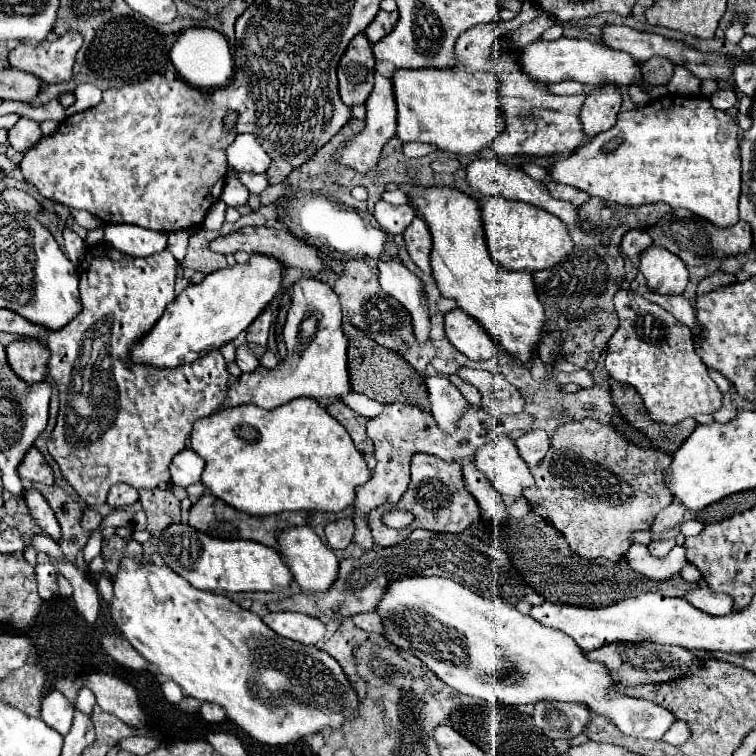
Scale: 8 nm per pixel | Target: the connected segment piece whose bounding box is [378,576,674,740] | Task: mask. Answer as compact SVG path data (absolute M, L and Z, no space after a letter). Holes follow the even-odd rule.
M402 578L386 592L378 604L378 614L390 644L412 652L460 694L484 698L496 706L534 704L538 700L582 702L596 714L610 718L620 732L648 740L660 740L674 724L674 716L662 706L618 694L606 668L586 660L570 636L534 622L502 600L482 598L450 578ZM478 674L490 678L490 684L480 684Z

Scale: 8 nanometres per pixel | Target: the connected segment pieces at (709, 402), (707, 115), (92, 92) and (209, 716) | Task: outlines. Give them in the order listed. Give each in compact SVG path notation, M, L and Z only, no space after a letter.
M618 290L614 304L620 328L606 348L610 376L636 388L652 422L674 426L694 414L714 414L722 406L722 394L696 354L690 330L680 326L662 306L630 290Z
M666 96L662 98L662 102L656 100L642 108L620 112L618 122L610 130L594 136L590 142L576 148L568 158L558 160L552 168L552 178L620 206L666 202L672 208L686 208L720 228L728 228L738 222L738 124L736 118L714 108L704 96Z
M82 84L82 86L78 86L78 88L74 90L74 94L76 94L76 102L74 102L72 108L66 110L68 116L74 114L74 112L82 112L82 110L86 110L86 108L90 108L90 106L96 106L96 104L102 100L102 92L100 92L96 86L92 86L92 84Z
M204 702L200 708L200 714L206 722L222 722L226 718L226 712L222 706L214 704L214 702Z

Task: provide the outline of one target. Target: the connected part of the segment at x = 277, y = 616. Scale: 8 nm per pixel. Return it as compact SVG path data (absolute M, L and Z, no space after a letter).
M270 612L264 618L264 624L272 628L278 636L290 638L300 644L318 644L326 628L318 618L310 618L306 614L294 614L294 612Z

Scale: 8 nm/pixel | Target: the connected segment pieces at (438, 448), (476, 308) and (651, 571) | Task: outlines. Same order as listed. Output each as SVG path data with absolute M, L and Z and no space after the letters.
M388 404L384 412L376 418L372 418L366 426L366 432L370 440L374 442L376 448L376 472L374 476L362 484L356 490L356 500L354 500L354 514L368 516L370 510L384 506L384 504L396 504L402 494L408 488L410 482L410 458L416 452L426 452L434 454L442 460L456 460L460 462L462 458L470 458L474 450L482 444L486 444L490 438L498 436L494 434L492 426L488 424L488 414L480 406L466 406L462 418L456 424L456 430L452 434L446 434L432 418L430 412L418 408L418 406L408 406L408 404Z
M402 184L400 190L408 196L412 208L430 228L430 262L442 296L458 300L458 308L476 318L506 352L514 354L520 362L526 362L532 348L540 342L544 326L544 310L538 302L530 272L504 270L494 262L494 258L490 258L480 206L468 194L448 186L424 188L414 184Z
M634 544L634 546L628 550L626 560L628 560L628 564L630 564L636 572L640 572L640 574L644 574L644 576L648 576L648 578L652 578L652 580L670 578L670 576L678 574L678 572L688 564L686 552L684 552L682 546L674 546L668 556L656 558L656 556L652 556L652 554L648 552L646 546Z

